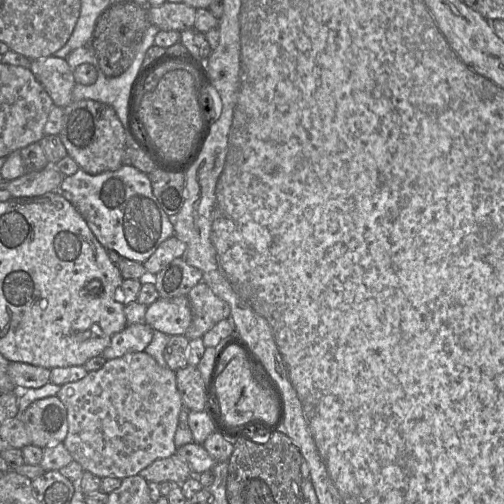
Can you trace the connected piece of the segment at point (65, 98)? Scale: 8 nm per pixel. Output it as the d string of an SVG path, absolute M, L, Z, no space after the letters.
M52 55L46 58L31 60L30 70L50 95L54 105L65 108L73 102L72 92L76 81L74 70L69 66L66 59Z

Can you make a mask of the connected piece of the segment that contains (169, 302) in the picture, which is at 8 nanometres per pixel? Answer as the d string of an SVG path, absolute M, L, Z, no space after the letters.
M188 296L158 298L147 306L145 323L167 335L185 335L191 325L192 311Z

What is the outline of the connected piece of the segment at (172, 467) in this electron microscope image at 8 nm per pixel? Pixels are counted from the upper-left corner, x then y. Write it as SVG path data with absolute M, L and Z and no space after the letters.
M176 453L167 458L155 460L138 475L148 482L171 481L177 485L181 485L190 476L194 476L187 461Z

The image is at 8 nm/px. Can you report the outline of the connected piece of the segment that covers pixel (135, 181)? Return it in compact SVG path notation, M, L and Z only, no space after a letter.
M122 165L116 171L106 171L98 175L90 175L81 168L70 176L64 176L58 191L78 210L81 216L86 221L92 233L95 235L100 244L107 250L116 251L121 257L144 263L157 249L157 247L166 239L174 235L174 220L171 219L162 209L160 203L153 195L151 182L147 174L142 173L133 165Z

